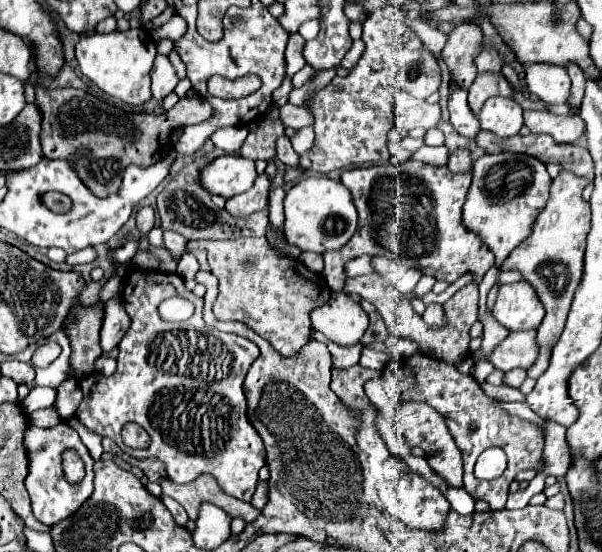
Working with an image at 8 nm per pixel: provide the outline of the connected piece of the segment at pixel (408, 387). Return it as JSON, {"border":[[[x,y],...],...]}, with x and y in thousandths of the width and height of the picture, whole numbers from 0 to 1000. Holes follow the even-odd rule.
{"border":[[[703,639],[669,645],[663,652],[646,652],[646,659],[636,667],[636,703],[650,721],[664,721],[664,728],[706,728],[706,732],[719,736],[739,757],[739,768],[743,768],[759,812],[769,822],[772,888],[786,902],[799,902],[799,906],[812,909],[816,924],[839,920],[846,877],[865,851],[895,848],[895,841],[899,841],[899,819],[902,819],[899,775],[826,739],[802,714],[802,707],[789,685],[782,685],[779,678],[766,678],[749,659],[719,652]],[[816,808],[829,808],[839,815],[842,848],[822,870],[792,870],[786,859],[789,833],[792,833],[796,819],[802,819]]]}

